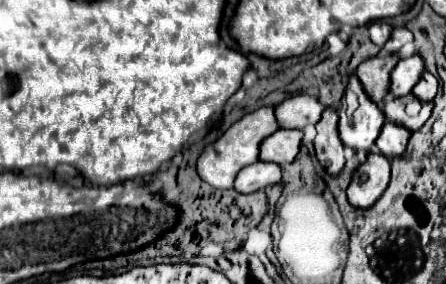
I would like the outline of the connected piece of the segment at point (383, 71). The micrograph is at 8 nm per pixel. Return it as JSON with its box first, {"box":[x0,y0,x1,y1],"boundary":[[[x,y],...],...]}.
{"box":[356,53,402,103],"boundary":[[[400,53],[376,55],[358,65],[356,75],[362,81],[364,91],[372,97],[372,101],[380,103],[384,99],[384,95],[388,93],[388,87],[390,87],[390,73],[400,59],[402,59]]]}

